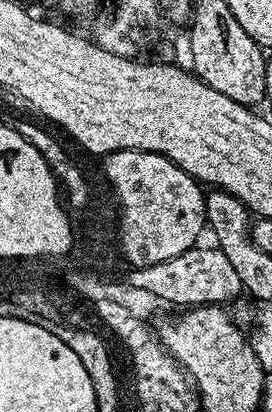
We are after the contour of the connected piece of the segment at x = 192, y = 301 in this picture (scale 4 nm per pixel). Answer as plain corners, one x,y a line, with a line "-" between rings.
197,244
161,264
136,267
129,272
130,275
126,275
125,281
135,288
156,294
166,305
179,306
175,308
226,305
242,293
240,276
234,271
229,258
218,247
203,245

